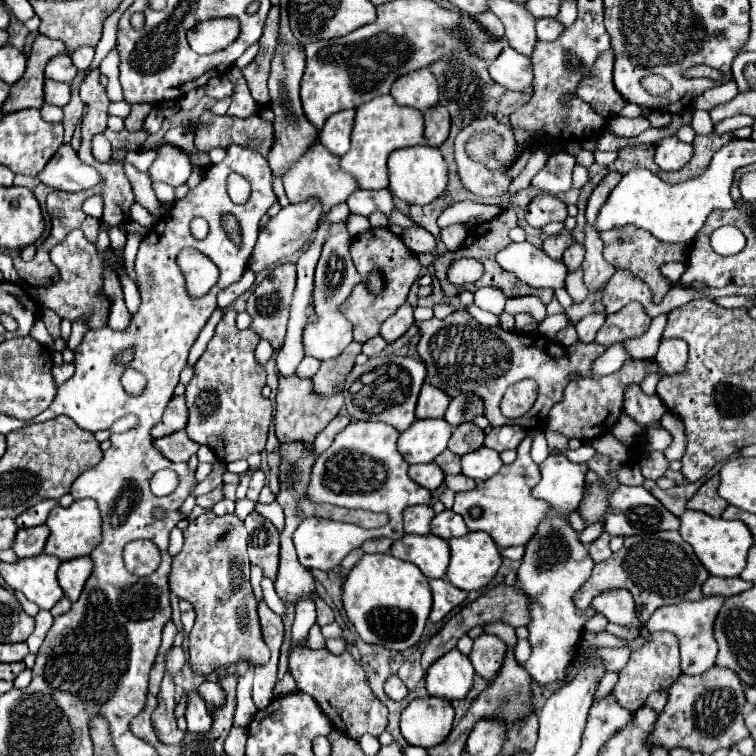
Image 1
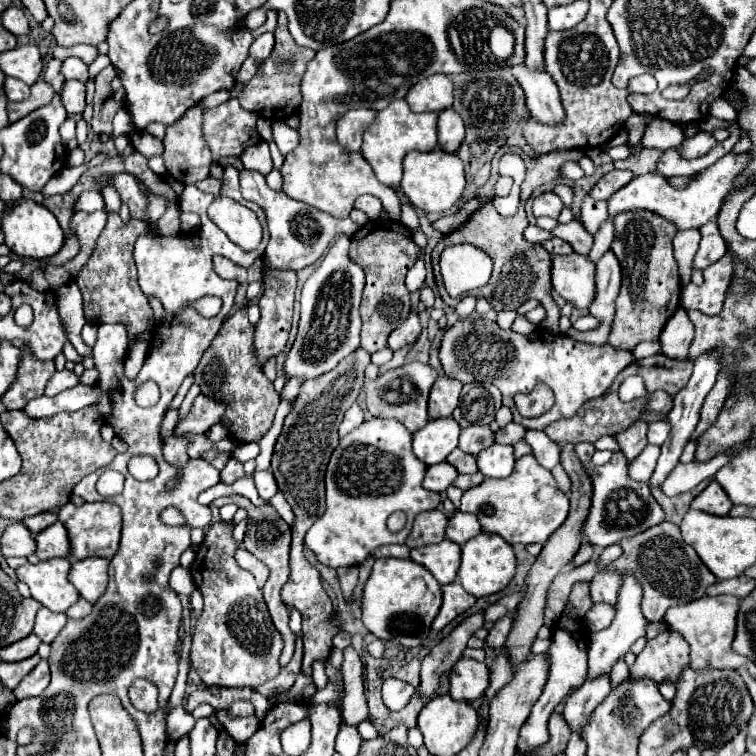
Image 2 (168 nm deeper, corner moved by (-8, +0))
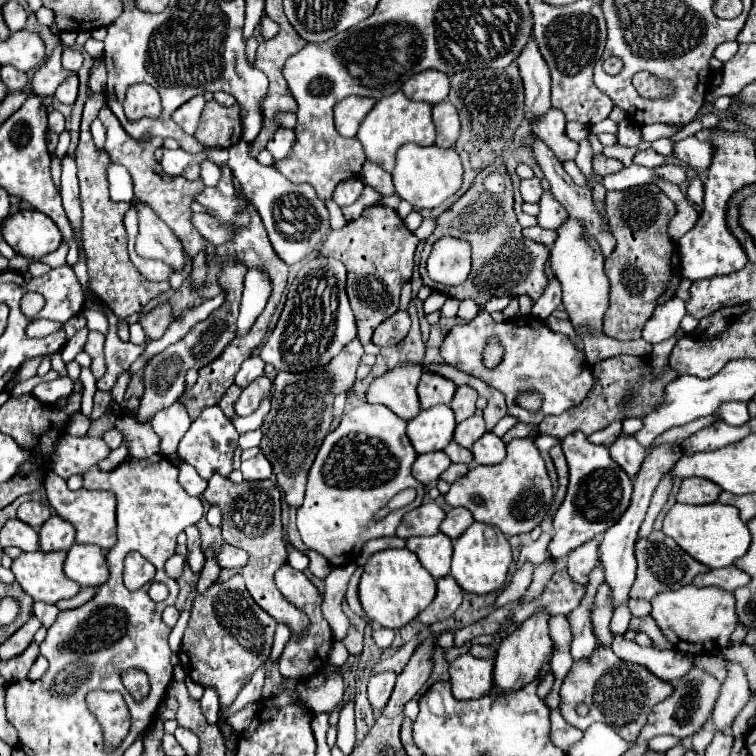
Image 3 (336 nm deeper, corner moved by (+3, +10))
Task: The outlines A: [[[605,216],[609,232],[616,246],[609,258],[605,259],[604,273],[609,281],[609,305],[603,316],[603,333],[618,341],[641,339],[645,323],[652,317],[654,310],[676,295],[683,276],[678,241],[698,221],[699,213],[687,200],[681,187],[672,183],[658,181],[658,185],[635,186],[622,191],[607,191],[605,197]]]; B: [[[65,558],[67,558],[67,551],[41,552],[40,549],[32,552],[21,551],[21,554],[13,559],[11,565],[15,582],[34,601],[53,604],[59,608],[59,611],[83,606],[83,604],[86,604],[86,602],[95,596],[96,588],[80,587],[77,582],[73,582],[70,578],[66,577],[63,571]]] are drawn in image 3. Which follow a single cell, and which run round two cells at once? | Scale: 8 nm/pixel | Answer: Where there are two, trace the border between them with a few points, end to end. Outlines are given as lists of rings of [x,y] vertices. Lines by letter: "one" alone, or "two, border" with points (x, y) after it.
A: two, border (658, 185), (675, 206), (675, 212), (667, 223), (666, 232), (676, 243)
B: two, border (81, 587), (74, 595), (62, 598), (54, 604)

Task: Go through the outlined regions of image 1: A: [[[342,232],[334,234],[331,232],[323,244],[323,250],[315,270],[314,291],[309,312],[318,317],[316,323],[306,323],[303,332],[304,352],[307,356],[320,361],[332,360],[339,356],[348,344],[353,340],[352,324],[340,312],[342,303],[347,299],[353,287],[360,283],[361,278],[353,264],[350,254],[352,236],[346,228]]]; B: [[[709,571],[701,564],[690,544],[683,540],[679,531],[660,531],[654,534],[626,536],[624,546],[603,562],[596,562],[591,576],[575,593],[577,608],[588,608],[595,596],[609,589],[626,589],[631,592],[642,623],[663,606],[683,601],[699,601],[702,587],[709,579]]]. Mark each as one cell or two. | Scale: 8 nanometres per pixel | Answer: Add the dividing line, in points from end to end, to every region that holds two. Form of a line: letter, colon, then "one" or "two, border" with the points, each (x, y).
A: one
B: one

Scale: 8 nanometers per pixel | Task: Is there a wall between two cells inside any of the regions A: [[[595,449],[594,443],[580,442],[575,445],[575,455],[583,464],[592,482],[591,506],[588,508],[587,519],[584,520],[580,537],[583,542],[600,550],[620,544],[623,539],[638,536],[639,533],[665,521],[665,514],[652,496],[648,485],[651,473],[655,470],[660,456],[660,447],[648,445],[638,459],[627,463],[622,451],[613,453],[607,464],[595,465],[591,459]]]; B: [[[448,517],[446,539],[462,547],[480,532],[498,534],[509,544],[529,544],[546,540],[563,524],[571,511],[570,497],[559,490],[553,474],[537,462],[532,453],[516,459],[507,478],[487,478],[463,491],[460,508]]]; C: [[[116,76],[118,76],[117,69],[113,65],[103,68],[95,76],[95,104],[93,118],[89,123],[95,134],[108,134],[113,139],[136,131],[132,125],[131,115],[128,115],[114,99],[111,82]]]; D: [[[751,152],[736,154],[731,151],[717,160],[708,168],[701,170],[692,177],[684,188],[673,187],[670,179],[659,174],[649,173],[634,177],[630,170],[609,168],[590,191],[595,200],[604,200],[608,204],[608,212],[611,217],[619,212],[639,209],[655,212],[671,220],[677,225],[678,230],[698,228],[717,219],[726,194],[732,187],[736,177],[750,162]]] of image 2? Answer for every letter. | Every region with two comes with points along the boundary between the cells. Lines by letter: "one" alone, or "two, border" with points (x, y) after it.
A: two, border (628, 463), (627, 472), (635, 479), (647, 483)
B: two, border (459, 511), (472, 513), (482, 530)
C: two, border (122, 109), (111, 121), (111, 134)
D: two, border (634, 177), (617, 189), (607, 200)

